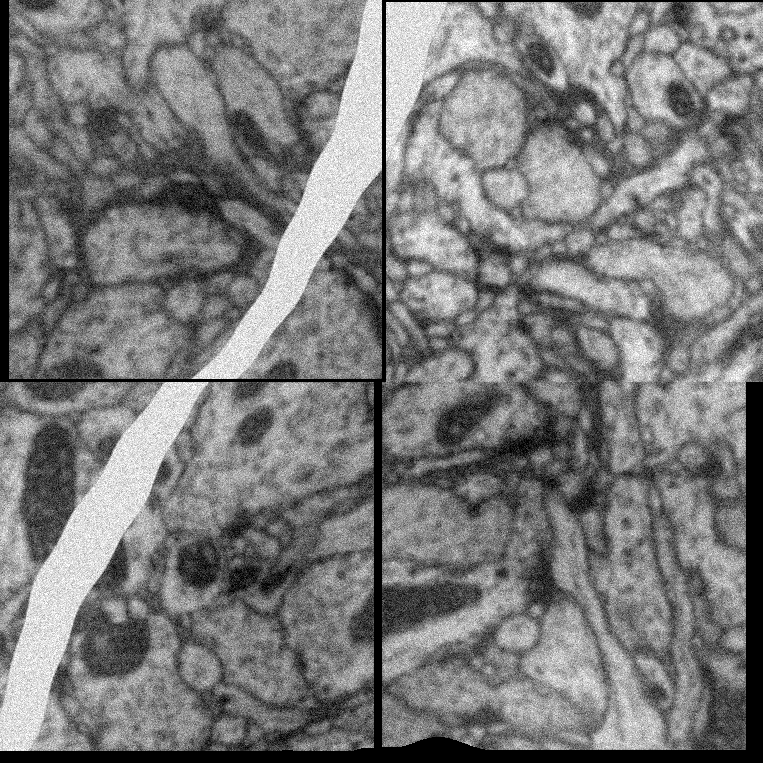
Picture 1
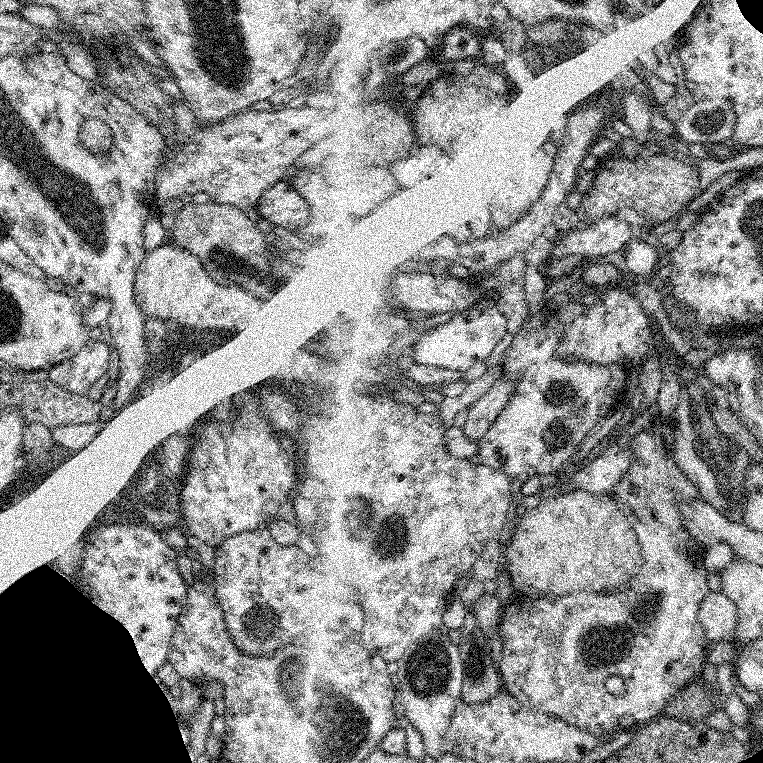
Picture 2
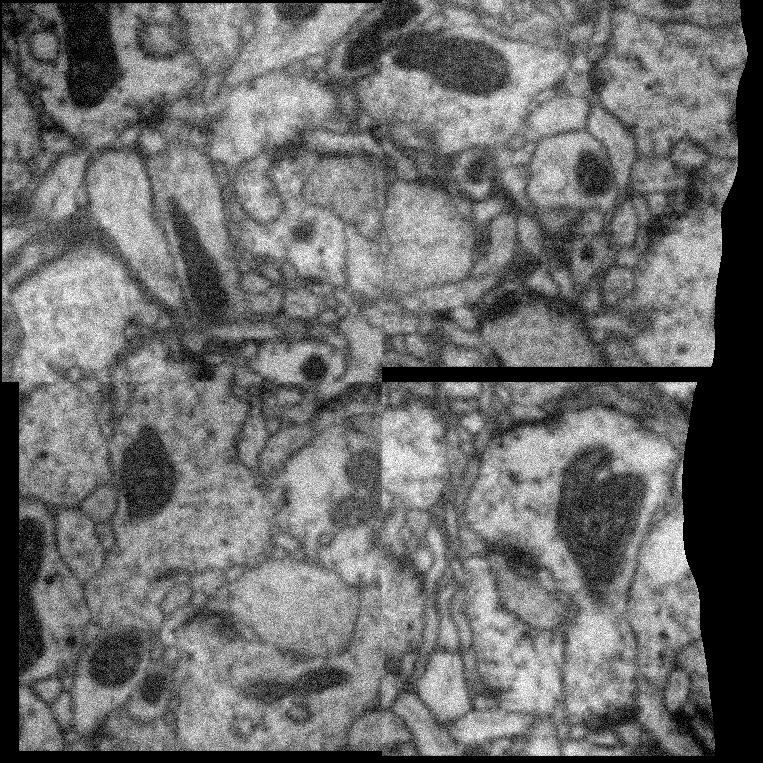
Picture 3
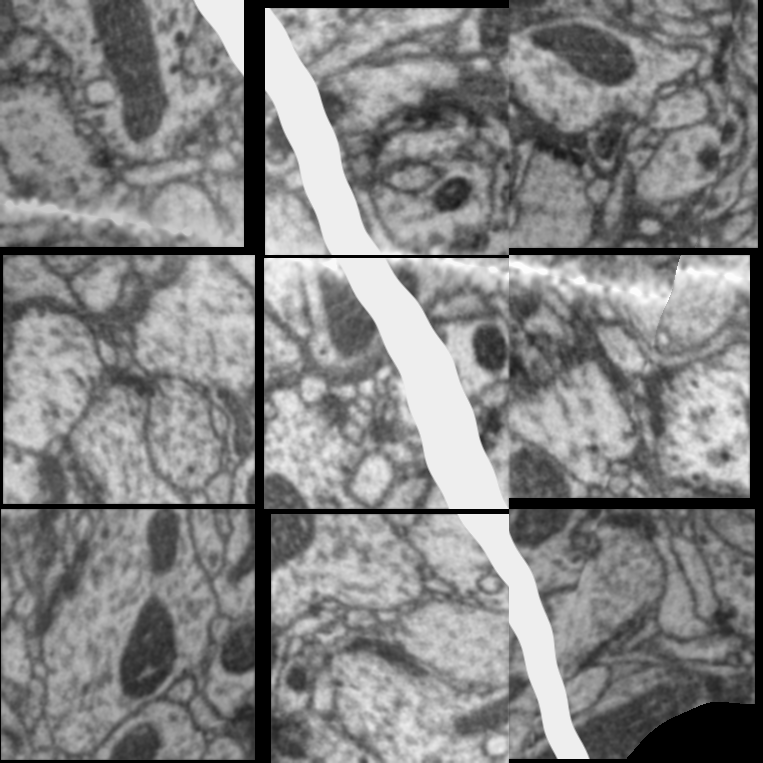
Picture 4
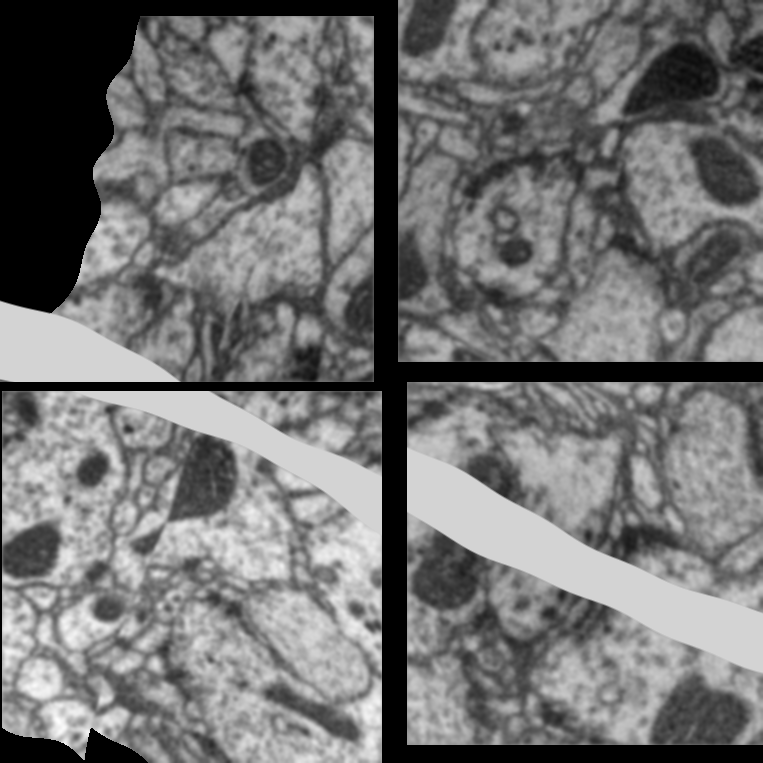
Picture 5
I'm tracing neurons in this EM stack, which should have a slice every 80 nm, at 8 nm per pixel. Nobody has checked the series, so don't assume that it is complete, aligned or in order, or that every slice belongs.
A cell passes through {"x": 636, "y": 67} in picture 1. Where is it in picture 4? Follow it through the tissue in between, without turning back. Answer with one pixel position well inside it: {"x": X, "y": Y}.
{"x": 689, "y": 159}

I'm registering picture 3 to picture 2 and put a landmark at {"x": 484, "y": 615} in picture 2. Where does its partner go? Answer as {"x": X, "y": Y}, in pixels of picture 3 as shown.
{"x": 176, "y": 609}

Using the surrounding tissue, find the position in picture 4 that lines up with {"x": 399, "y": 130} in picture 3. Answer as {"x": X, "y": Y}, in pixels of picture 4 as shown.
{"x": 540, "y": 106}

